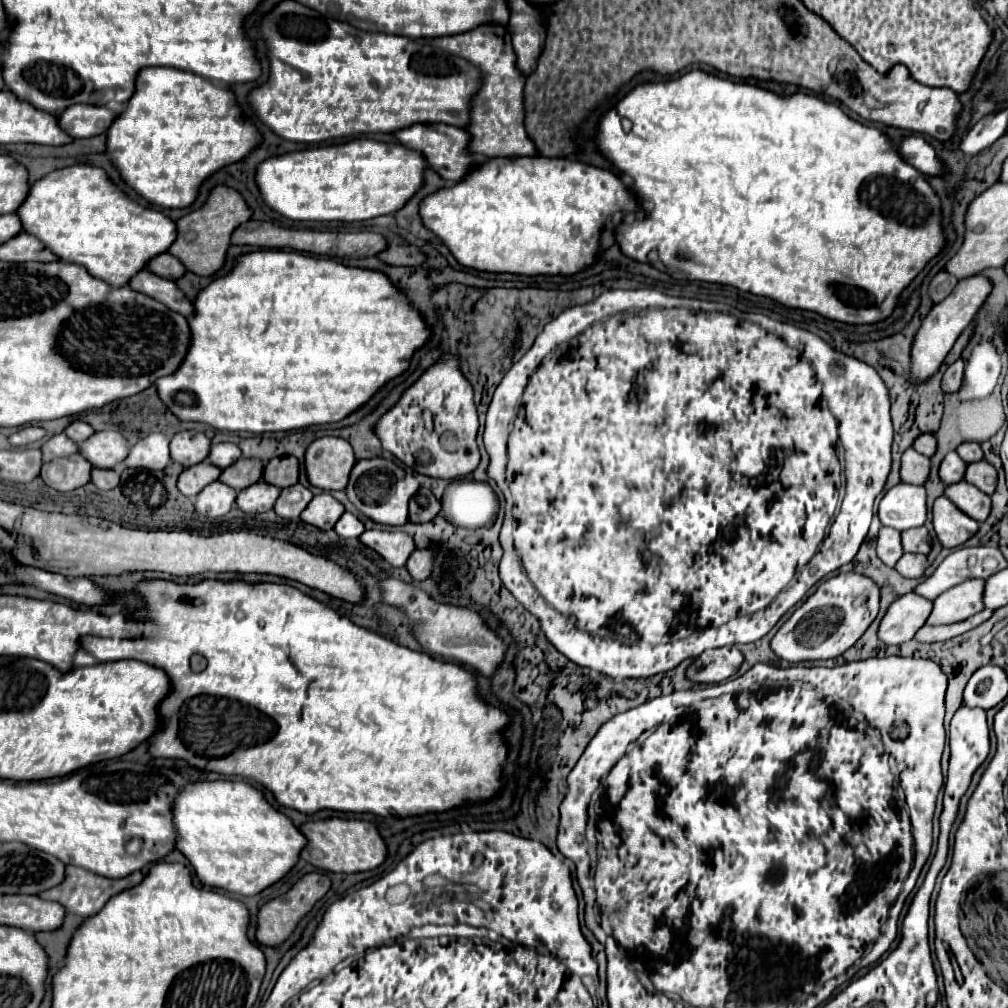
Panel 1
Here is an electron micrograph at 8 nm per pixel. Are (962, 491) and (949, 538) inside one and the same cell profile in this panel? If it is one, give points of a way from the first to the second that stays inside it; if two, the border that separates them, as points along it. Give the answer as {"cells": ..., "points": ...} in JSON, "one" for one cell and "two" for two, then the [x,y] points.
{"cells":"two","points":[[944,495],[959,510],[962,510],[967,516],[980,523]]}

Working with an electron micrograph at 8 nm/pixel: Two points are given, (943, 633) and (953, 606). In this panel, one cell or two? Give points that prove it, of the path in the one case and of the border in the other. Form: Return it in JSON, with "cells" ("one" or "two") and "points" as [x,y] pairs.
{"cells":"two","points":[[926,623],[930,625],[956,624],[971,618],[971,616],[978,614],[985,608]]}

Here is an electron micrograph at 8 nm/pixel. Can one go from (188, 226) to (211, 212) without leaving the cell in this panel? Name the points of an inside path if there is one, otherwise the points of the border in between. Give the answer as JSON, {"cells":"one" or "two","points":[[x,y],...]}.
{"cells":"one","points":[[201,225]]}

